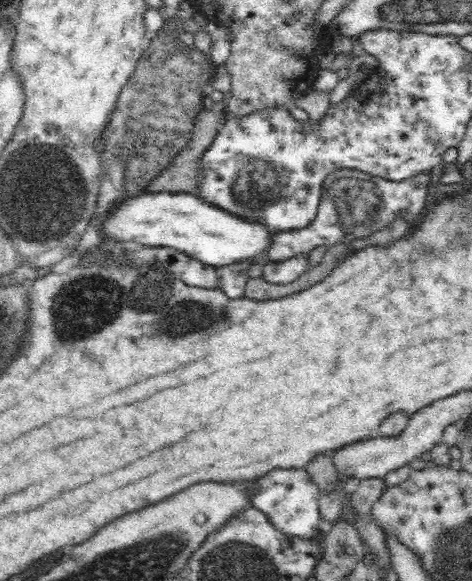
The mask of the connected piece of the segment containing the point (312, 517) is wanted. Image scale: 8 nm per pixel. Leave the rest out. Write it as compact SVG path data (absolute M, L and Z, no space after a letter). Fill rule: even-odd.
M305 467L274 468L266 472L262 478L250 481L245 489L245 497L249 505L262 511L267 524L272 525L284 536L298 536L298 538L312 541L320 534L324 526L323 516L319 507L319 487L309 478Z

